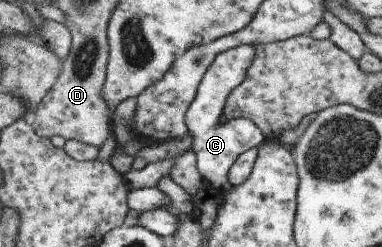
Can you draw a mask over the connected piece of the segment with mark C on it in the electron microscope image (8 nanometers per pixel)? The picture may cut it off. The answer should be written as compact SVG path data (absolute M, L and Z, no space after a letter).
M250 44L236 46L219 53L204 72L198 84L194 99L186 108L183 118L187 131L191 135L190 150L195 153L195 164L198 173L214 188L219 188L224 196L231 188L228 182L228 169L236 157L252 147L257 147L265 137L262 132L246 118L234 118L225 123L222 121L223 103L227 95L245 77L247 67L255 56L255 46Z

